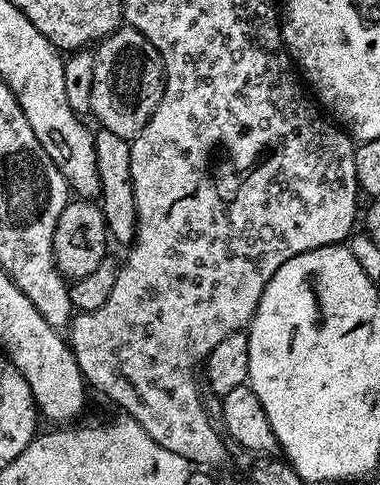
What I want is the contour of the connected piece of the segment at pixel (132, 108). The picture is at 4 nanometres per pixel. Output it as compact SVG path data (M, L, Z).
M123 24L117 31L97 42L90 113L102 124L99 126L105 132L133 139L142 130L144 123L152 119L152 111L156 111L165 86L166 72L162 66L162 57L140 31Z

